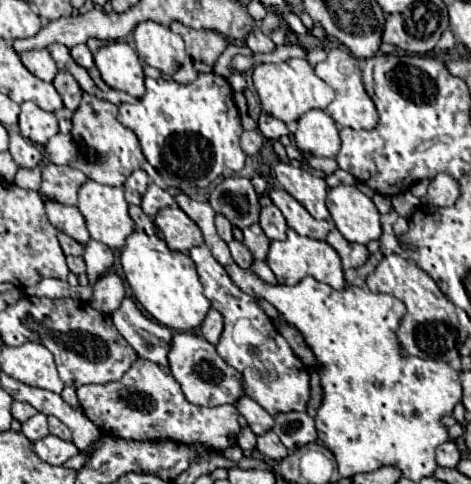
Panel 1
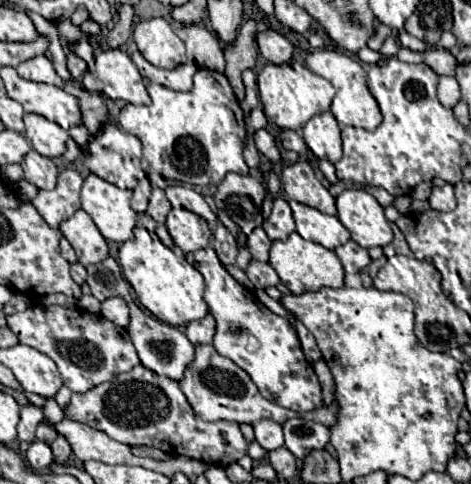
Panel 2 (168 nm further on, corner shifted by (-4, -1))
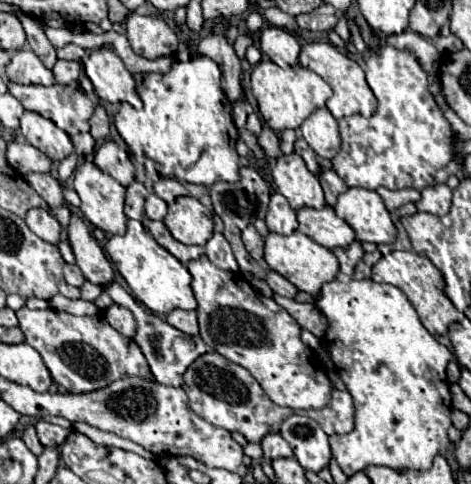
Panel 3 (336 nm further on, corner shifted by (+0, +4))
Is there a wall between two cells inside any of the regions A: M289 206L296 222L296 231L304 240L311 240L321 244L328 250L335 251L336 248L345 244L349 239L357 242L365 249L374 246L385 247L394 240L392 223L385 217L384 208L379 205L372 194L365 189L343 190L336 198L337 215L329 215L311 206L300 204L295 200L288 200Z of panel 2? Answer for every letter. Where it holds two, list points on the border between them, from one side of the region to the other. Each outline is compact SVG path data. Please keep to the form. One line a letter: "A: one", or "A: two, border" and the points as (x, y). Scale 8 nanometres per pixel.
A: two, border (336, 215), (340, 223), (349, 232), (351, 238)

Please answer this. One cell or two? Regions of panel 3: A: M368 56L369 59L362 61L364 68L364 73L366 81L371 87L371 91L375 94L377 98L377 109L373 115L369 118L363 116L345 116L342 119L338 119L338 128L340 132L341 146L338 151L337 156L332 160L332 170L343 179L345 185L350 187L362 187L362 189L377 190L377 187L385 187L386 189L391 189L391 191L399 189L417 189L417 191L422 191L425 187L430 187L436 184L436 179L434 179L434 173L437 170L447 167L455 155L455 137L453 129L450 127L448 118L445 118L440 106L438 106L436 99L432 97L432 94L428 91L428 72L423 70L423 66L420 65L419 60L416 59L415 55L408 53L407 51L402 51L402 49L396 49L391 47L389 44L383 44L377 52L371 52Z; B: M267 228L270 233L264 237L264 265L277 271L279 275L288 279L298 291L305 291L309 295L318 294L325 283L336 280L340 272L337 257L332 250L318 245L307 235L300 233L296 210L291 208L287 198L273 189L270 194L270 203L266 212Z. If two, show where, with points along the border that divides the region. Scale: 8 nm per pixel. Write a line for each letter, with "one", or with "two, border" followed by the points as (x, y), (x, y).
A: one
B: two, border (297, 230), (290, 234), (270, 232)

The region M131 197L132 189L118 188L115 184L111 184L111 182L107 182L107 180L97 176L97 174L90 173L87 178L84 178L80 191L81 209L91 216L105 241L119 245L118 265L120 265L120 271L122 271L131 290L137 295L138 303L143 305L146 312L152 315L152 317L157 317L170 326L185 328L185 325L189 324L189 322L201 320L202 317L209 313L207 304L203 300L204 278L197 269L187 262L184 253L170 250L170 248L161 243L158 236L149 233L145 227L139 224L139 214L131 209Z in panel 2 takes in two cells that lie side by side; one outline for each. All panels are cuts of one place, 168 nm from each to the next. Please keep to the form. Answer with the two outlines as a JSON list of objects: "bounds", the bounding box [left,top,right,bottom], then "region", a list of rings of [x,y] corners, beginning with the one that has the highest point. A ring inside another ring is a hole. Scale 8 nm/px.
[{"bounds":[80,173,139,244],"region":[[[90,173],[84,178],[80,191],[81,209],[85,210],[97,226],[105,241],[123,244],[134,238],[133,230],[139,224],[138,215],[131,209],[130,201],[132,197],[132,189],[121,189],[103,180],[97,174]]]},{"bounds":[118,224,209,328],"region":[[[140,224],[136,225],[133,234],[132,240],[119,245],[118,265],[137,295],[138,303],[152,317],[170,326],[185,328],[189,322],[205,317],[209,313],[203,300],[205,281],[201,273],[187,262],[186,255],[164,246],[158,236],[149,233]]]}]

